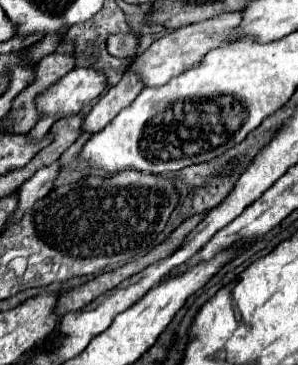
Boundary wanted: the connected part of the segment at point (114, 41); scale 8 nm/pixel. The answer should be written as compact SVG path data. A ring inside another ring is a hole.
M135 31L127 35L115 33L107 39L107 51L119 59L133 59L137 53L137 45L139 45L139 33Z

